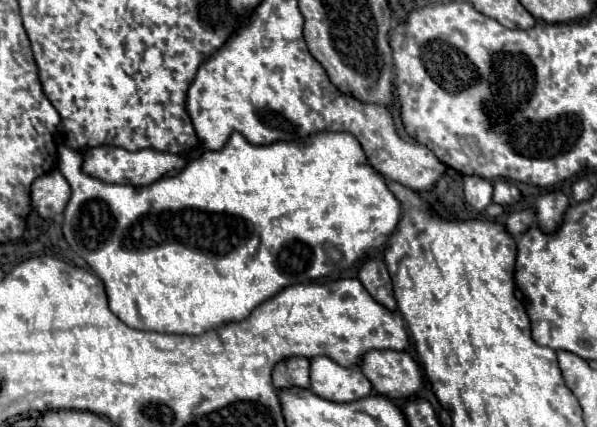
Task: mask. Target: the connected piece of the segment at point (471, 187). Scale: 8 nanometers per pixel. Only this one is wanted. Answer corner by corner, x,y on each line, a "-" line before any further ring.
463,177
465,199
473,209
480,213
491,203
491,183
481,177

